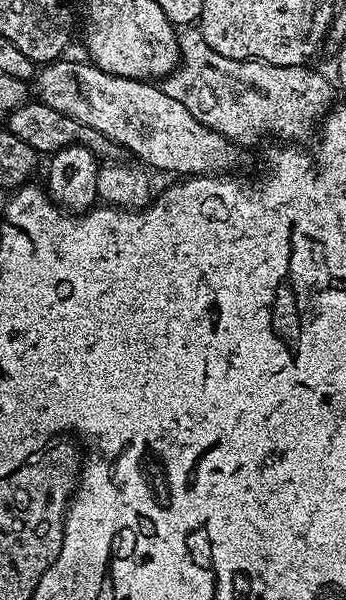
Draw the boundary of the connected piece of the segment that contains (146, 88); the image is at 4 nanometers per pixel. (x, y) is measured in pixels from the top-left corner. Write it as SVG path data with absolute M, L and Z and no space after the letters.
M56 60L38 71L34 79L39 89L38 101L101 132L101 136L122 146L132 159L152 171L168 170L175 174L171 176L223 176L234 171L231 169L239 162L240 147L197 121L185 104L173 100L173 96L166 94L154 81L118 78L87 60L67 61Z

